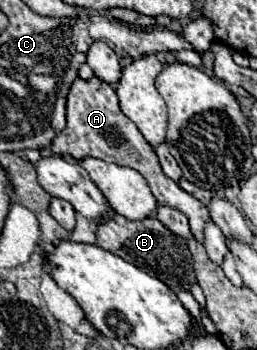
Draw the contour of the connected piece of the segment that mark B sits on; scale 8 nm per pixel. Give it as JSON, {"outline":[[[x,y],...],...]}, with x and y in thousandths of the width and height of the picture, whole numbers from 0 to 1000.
{"outline":[[[444,606],[444,623],[397,623],[374,640],[374,680],[381,703],[482,737],[490,749],[553,766],[568,783],[623,794],[654,823],[693,834],[700,823],[732,829],[739,811],[763,806],[747,771],[747,731],[732,720],[724,686],[677,674],[623,629],[568,623],[568,629],[490,629],[482,617]]]}

